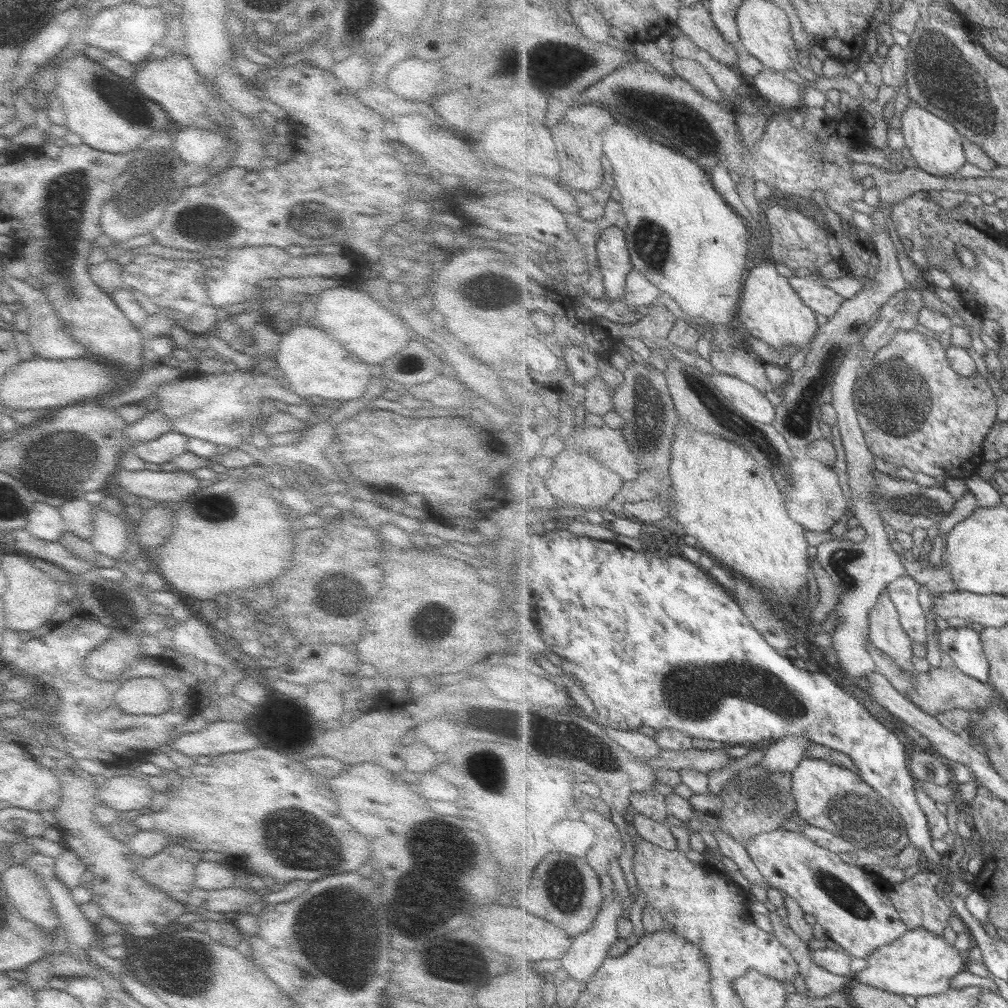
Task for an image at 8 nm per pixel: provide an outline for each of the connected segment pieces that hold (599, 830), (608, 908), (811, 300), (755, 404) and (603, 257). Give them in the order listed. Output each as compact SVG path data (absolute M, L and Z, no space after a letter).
M581 807L579 813L591 832L597 833L595 844L589 849L587 860L598 875L607 873L609 867L623 852L623 840L619 828L613 824L609 814Z
M611 894L606 897L603 910L596 918L595 923L592 924L592 927L587 932L574 937L568 953L559 960L561 976L574 978L581 982L589 981L608 957L612 944L621 939L618 929L620 918L623 918L623 902Z
M820 272L804 277L792 275L790 283L807 306L829 318L838 313L846 299L825 284L821 285L819 278L821 278Z
M723 373L714 374L712 381L742 416L748 420L773 424L774 418L777 416L776 406L773 406L773 403L769 402L764 393L755 386Z
M610 226L599 232L595 247L597 248L596 264L600 266L603 276L605 300L623 301L627 294L626 280L634 269L625 230Z

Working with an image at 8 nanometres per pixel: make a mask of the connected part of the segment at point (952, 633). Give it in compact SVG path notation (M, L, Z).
M950 628L940 630L936 643L942 654L953 660L961 672L990 684L990 662L984 652L984 642L980 632L973 628Z

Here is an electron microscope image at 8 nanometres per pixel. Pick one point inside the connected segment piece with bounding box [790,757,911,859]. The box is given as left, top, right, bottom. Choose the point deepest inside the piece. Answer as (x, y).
(828, 796)

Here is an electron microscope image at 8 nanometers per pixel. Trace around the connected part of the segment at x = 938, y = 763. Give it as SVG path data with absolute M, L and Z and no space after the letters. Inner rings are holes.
M915 752L910 758L913 776L924 782L933 782L939 786L949 786L954 774L945 759L935 752Z

